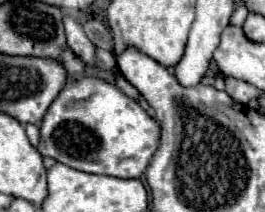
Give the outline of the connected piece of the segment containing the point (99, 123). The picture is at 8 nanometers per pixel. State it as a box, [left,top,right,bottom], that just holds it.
[38,76,160,178]

